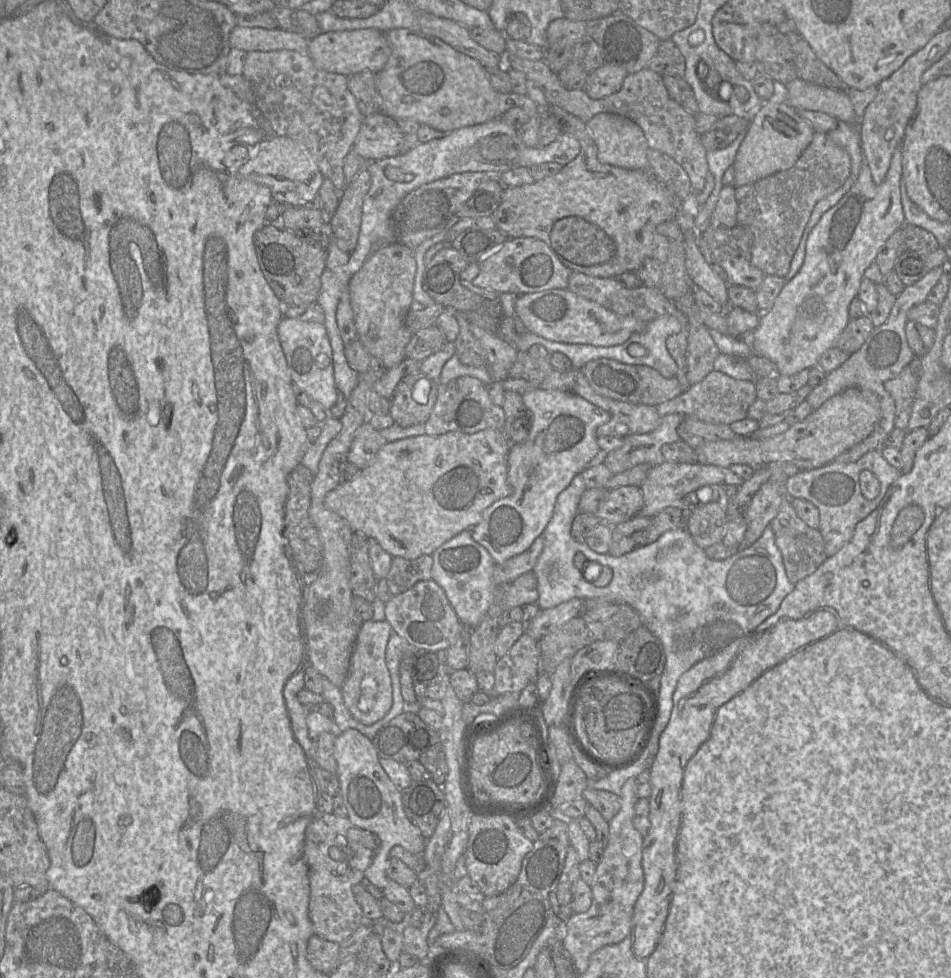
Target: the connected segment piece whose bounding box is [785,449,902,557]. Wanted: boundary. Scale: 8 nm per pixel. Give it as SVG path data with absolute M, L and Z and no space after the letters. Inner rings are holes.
M879 449L871 450L852 463L831 462L810 470L800 470L788 477L785 495L789 498L803 498L812 502L820 513L819 530L824 540L827 557L833 556L853 537L856 525L875 510L885 496L890 485L902 474L900 469L890 465ZM869 470L880 482L880 492L872 500L864 497L860 488L861 471Z

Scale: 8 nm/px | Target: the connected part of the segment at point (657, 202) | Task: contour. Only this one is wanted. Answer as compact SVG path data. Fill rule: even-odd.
M547 107L547 114L552 115L558 120L563 133L574 136L580 143L578 156L563 166L561 170L551 176L534 181L532 184L525 184L517 187L504 187L501 201L498 208L492 214L496 229L503 233L508 239L512 238L536 238L547 244L557 258L570 270L580 272L592 277L614 278L624 272L636 272L642 263L652 257L654 233L656 227L666 221L674 220L679 213L679 201L674 197L670 190L660 181L652 176L648 170L630 170L609 164L602 164L597 159L597 146L594 143L584 122L576 116L566 112L559 107Z

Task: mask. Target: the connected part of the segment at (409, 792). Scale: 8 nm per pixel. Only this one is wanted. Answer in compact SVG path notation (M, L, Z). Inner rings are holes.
M432 779L412 781L401 791L404 812L409 821L429 839L446 807L443 788Z

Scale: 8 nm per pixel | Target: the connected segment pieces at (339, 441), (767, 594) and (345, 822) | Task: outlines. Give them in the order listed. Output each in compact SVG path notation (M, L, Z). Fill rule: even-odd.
M370 368L366 373L359 375L358 384L348 398L345 412L340 418L341 431L325 448L311 489L309 516L318 530L323 559L317 571L317 578L305 586L304 624L308 662L322 677L326 677L339 689L347 678L351 655L363 620L352 607L353 594L349 583L349 552L354 531L345 519L326 507L324 500L326 495L340 484L340 465L347 461L356 431L368 420L367 396L380 376L370 372Z
M577 474L569 486L558 495L552 518L543 532L543 550L532 571L540 585L549 581L557 583L558 579L549 579L549 570L557 569L558 563L571 561L572 565L575 564L574 557L577 553L585 557L589 567L601 569L608 566L612 570L611 579L597 591L602 593L598 599L630 605L639 614L642 625L659 638L663 645L665 665L660 675L658 690L659 715L646 750L634 765L610 771L598 781L587 781L588 789L606 790L620 795L626 780L650 770L658 752L660 736L671 716L673 694L680 676L709 655L704 628L722 620L737 624L743 633L753 631L776 613L795 585L786 575L781 552L775 543L774 531L769 525L751 546L723 560L708 558L704 549L695 543L687 528L683 526L667 531L655 542L637 546L621 556L597 553L586 543L577 542L571 536L572 522L579 513L578 504L585 490L582 476Z
M325 813L316 815L305 829L304 857L308 866L310 886L309 918L315 935L336 943L347 940L361 925L370 925L376 921L365 919L360 905L355 900L352 887L364 878L366 869L379 851L381 841L375 833L354 827L348 818ZM332 846L347 854L345 862L339 862L329 856L329 848ZM337 863L347 865L344 874L338 873Z

